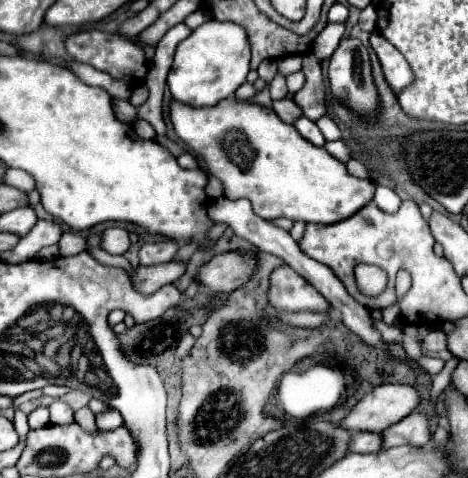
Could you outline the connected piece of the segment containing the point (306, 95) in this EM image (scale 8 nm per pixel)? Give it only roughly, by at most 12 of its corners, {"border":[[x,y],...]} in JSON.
{"border":[[312,52],[302,56],[306,84],[294,94],[304,116],[326,114],[320,62]]}

